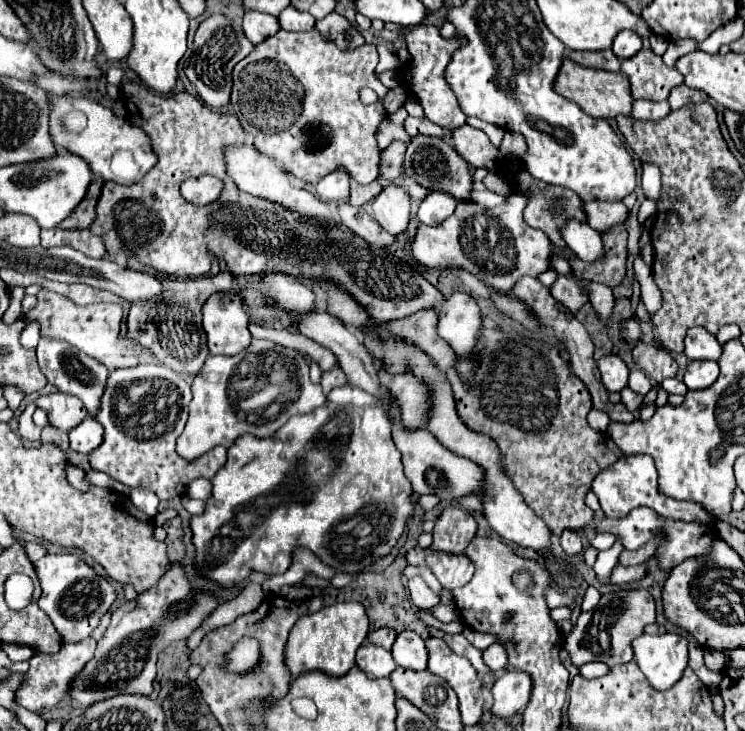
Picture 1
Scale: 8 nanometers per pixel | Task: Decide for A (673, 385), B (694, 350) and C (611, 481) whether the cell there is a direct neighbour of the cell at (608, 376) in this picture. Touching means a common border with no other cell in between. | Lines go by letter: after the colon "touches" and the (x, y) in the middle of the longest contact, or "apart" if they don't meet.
A: apart
B: apart
C: apart

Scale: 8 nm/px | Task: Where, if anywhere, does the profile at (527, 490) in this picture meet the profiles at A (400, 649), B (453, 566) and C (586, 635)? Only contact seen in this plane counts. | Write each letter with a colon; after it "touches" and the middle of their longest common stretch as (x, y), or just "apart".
A: apart
B: apart
C: apart

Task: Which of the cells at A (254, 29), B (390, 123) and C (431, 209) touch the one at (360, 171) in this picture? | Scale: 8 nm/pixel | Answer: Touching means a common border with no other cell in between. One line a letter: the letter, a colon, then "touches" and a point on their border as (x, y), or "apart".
A: touches (267, 36)
B: touches (376, 133)
C: apart

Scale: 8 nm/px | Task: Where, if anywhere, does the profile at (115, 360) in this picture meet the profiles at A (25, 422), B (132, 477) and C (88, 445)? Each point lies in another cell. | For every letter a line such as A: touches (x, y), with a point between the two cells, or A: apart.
A: apart
B: touches (126, 367)
C: apart

